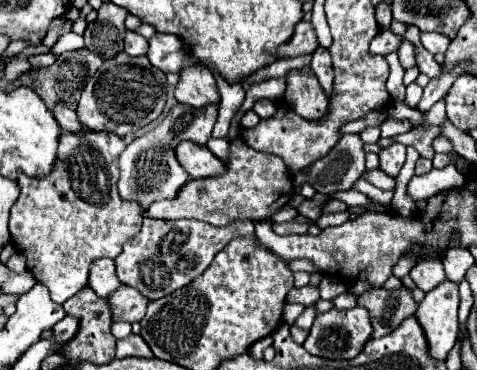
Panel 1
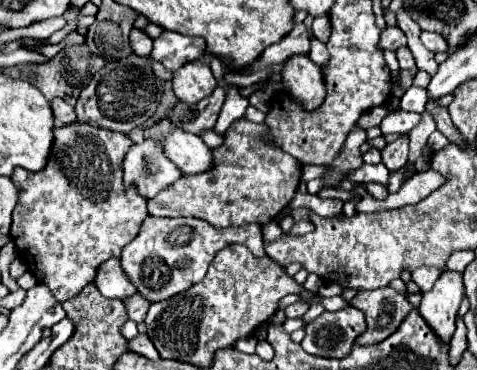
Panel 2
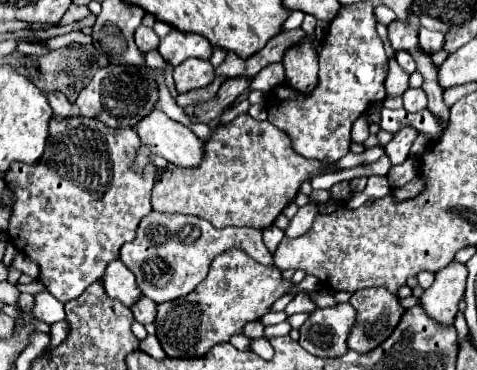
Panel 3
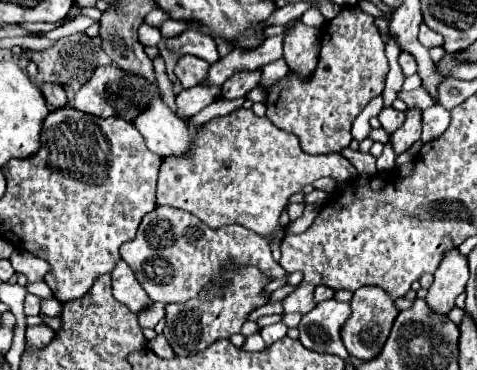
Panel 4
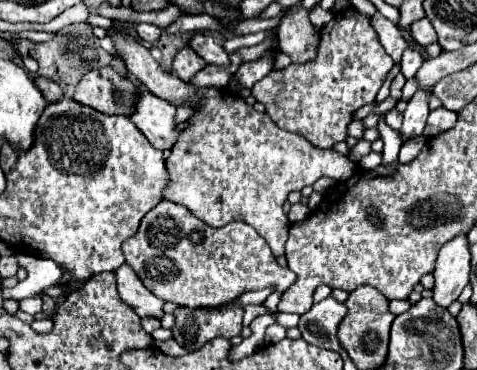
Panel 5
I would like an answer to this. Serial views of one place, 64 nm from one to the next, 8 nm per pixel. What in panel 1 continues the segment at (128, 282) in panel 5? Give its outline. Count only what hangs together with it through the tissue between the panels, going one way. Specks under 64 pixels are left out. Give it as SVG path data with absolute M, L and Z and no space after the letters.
M100 258L96 264L92 264L88 286L94 288L94 292L102 298L108 298L112 292L124 286L116 276L116 264L112 258Z

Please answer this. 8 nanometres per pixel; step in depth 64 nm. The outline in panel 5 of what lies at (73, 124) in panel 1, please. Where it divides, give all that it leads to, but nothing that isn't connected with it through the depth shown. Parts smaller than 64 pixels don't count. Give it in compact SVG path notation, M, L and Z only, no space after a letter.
M38 76L38 78L34 78L34 84L40 88L40 92L46 96L48 102L56 102L56 100L64 98L64 96L62 96L62 88L60 88L56 82L52 82L50 78Z

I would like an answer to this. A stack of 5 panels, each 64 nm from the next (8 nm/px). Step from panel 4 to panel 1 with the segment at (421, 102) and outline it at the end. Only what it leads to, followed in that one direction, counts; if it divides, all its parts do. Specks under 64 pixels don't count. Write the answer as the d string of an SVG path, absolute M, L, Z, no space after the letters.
M414 82L410 86L406 86L406 98L404 98L406 106L418 110L418 102L420 100L422 100L422 88L418 84L414 84Z

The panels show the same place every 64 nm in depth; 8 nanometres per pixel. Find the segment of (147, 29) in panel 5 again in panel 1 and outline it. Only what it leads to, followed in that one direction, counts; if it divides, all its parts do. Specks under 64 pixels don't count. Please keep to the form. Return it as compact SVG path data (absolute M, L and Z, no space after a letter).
M126 32L124 38L124 52L130 56L146 56L148 52L148 40L136 32Z

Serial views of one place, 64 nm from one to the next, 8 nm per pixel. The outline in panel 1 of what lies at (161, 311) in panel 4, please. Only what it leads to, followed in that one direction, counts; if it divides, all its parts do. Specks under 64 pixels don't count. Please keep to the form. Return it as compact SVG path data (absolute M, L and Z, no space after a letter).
M130 286L118 288L118 292L108 298L108 302L112 304L112 316L116 316L116 322L126 320L132 324L144 318L148 306L148 300L144 300L144 296Z

